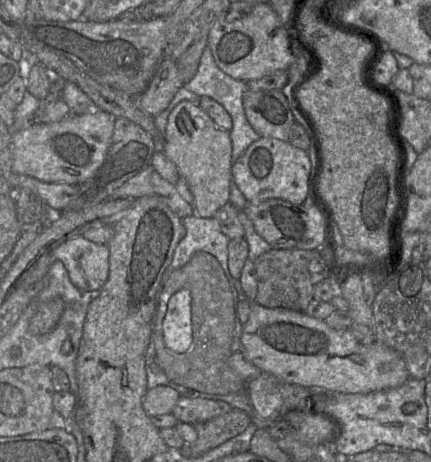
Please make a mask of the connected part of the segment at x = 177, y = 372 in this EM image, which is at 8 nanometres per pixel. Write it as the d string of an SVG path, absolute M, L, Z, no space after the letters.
M194 214L183 218L182 223L186 235L175 249L158 295L151 341L146 353L147 387L150 389L165 385L174 388L180 396L224 401L232 408L248 413L252 424L269 429L313 393L325 389L282 383L244 357L241 344L243 325L238 321L237 307L245 296L239 281L231 276L228 269L230 239L221 231L219 222L214 217L201 218Z

